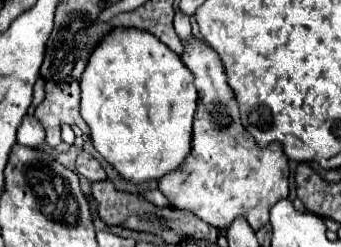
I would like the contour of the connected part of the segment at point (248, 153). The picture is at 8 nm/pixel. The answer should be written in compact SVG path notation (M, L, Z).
M191 39L185 43L181 59L195 75L199 95L193 123L193 145L183 165L161 177L159 191L173 207L187 209L221 231L239 215L243 215L257 231L269 221L271 207L289 195L287 157L277 143L263 149L255 145L255 139L241 125L237 101L227 85L219 55L207 43Z

